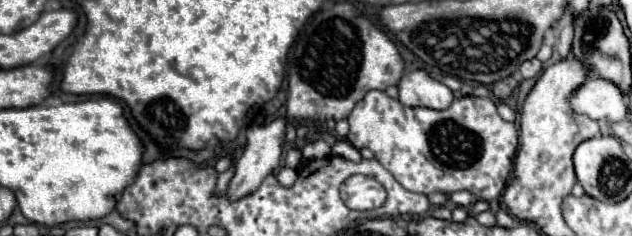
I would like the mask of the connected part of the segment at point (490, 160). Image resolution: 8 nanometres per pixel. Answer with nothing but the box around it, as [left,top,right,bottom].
[348,89,518,201]

